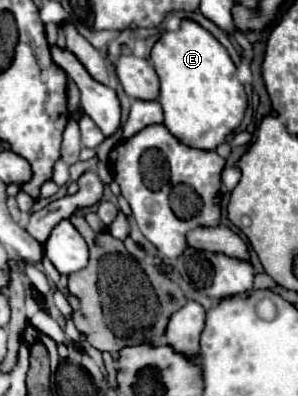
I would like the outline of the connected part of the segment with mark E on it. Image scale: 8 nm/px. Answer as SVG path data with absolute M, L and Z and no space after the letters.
M185 20L179 32L165 32L161 40L153 46L151 62L161 80L161 96L159 102L165 112L165 128L179 138L179 142L197 148L197 150L215 150L225 138L241 124L243 114L247 110L247 94L243 84L237 80L235 64L229 58L227 50L199 24Z

